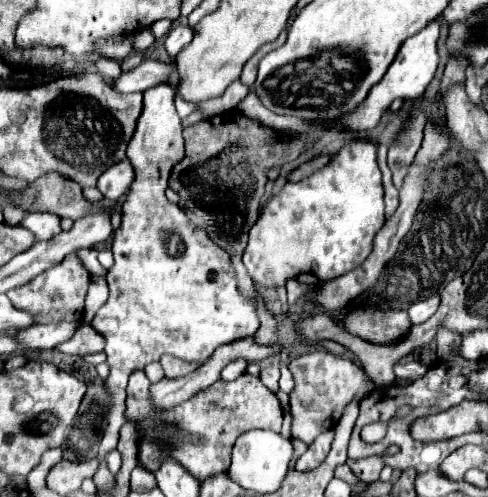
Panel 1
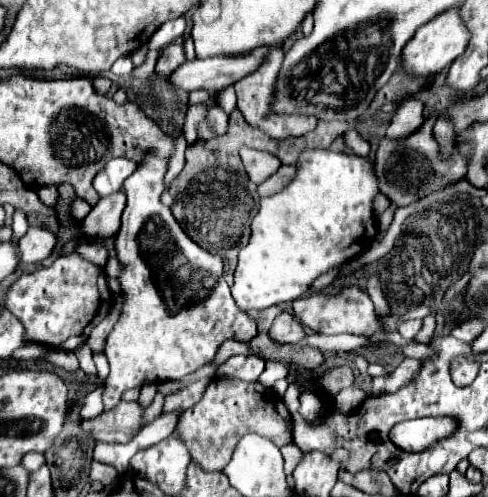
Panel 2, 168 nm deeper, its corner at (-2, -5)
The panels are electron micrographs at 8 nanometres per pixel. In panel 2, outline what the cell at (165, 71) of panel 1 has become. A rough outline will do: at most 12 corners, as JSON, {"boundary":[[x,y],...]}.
{"boundary":[[270,47],[186,61],[168,77],[214,93],[258,69]]}

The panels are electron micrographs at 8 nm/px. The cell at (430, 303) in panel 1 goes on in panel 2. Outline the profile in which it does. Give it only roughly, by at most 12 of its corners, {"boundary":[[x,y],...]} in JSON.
{"boundary":[[422,319],[406,321],[398,327],[404,339],[414,339],[422,329]]}

